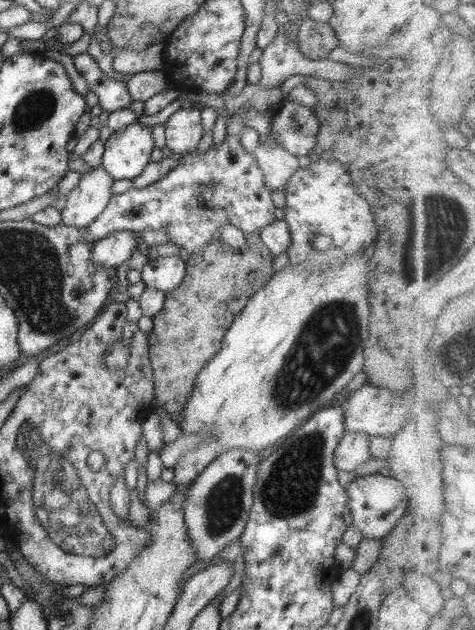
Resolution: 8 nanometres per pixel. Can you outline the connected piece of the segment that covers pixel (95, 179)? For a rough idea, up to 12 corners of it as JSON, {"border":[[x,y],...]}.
{"border":[[86,171],[67,194],[62,223],[86,228],[112,198],[112,175]]}

